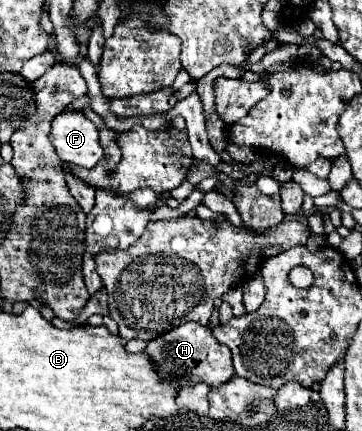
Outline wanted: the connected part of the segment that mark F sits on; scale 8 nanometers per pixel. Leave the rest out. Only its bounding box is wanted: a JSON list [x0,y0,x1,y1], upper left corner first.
[51,111,103,169]

